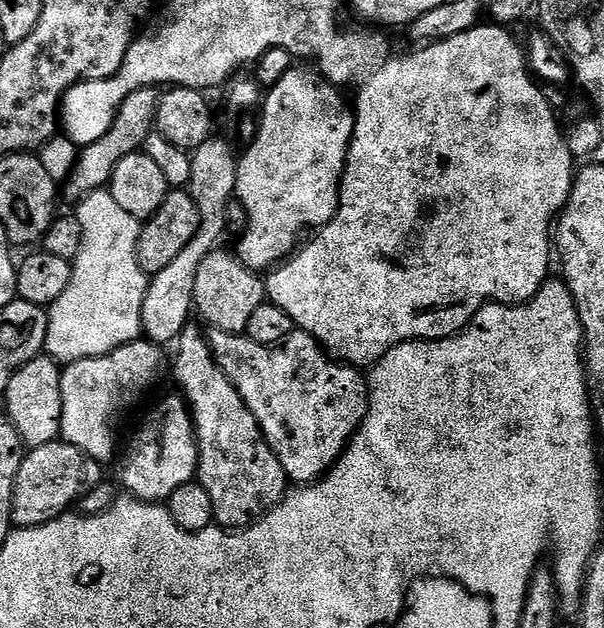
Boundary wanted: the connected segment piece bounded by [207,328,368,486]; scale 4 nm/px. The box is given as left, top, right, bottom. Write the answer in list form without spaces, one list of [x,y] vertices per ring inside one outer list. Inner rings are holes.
[[[217,328],[211,329],[207,333],[207,338],[210,350],[214,354],[214,362],[218,362],[222,374],[226,374],[226,378],[230,378],[230,382],[234,382],[234,390],[238,390],[238,394],[242,394],[242,402],[246,402],[250,414],[254,414],[258,426],[264,432],[264,437],[270,446],[270,450],[274,450],[278,462],[282,462],[284,475],[296,486],[315,484],[316,481],[321,480],[340,461],[340,455],[348,449],[352,435],[358,431],[360,423],[364,421],[364,416],[368,413],[368,381],[365,373],[350,364],[341,364],[339,360],[329,356],[324,347],[314,337],[299,330],[293,331],[291,336],[286,337],[281,344],[276,344],[273,348],[270,346],[258,346],[258,342],[254,342],[246,334],[226,334]]]

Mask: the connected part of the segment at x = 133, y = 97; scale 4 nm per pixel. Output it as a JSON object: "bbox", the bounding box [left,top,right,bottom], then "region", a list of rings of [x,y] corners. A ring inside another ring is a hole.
{"bbox":[63,88,161,202],"region":[[[139,88],[126,98],[126,102],[122,102],[120,112],[114,118],[110,130],[106,130],[106,134],[102,134],[102,138],[98,142],[86,146],[77,155],[72,173],[68,175],[68,179],[63,185],[63,195],[65,192],[72,202],[79,202],[89,196],[91,192],[107,189],[111,185],[114,166],[118,166],[118,162],[122,162],[122,158],[141,151],[146,138],[152,135],[160,97],[161,93],[157,89]]]}

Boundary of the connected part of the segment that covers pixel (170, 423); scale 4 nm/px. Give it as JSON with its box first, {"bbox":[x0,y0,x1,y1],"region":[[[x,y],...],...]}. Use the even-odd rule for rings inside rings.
{"bbox":[119,394,198,504],"region":[[[175,394],[176,396],[164,396],[148,413],[144,416],[144,421],[137,426],[132,432],[132,437],[128,440],[128,445],[123,445],[122,455],[119,457],[120,460],[120,484],[125,488],[127,495],[133,500],[144,500],[147,504],[164,504],[170,498],[170,494],[174,494],[174,490],[178,490],[178,486],[186,486],[187,484],[193,483],[197,479],[196,467],[198,466],[198,446],[196,445],[196,428],[192,424],[192,414],[190,411],[190,405],[187,400],[184,399],[183,395]]]}

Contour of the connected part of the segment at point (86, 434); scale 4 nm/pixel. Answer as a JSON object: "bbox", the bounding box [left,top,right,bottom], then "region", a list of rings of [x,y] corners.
{"bbox":[60,338,170,462],"region":[[[141,338],[114,349],[108,356],[95,356],[67,365],[62,371],[62,426],[60,427],[62,439],[70,446],[78,446],[78,450],[90,454],[90,458],[95,460],[107,462],[112,455],[115,457],[118,452],[116,415],[123,410],[127,400],[132,404],[138,403],[163,378],[167,368],[169,371],[170,356],[169,353],[167,356],[164,352],[167,351],[153,340]]]}

